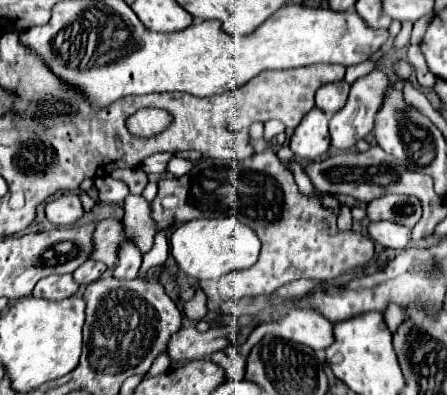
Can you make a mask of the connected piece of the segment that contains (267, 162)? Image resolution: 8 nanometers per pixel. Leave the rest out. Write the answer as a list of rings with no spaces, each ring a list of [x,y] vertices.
[[[270,149],[246,161],[202,159],[182,177],[160,179],[158,195],[150,205],[154,207],[158,229],[200,217],[236,217],[256,231],[262,241],[260,259],[250,269],[228,273],[218,281],[222,299],[272,293],[296,279],[316,279],[328,285],[338,277],[362,269],[374,257],[374,241],[354,229],[340,231],[336,213],[324,207],[320,195],[302,195],[294,175]]]

